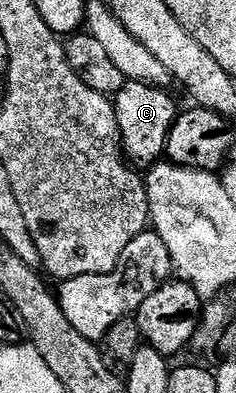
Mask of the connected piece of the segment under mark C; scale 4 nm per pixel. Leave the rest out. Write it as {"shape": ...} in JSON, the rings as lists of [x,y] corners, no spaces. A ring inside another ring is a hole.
{"shape":[[[129,80],[113,97],[117,126],[119,127],[119,143],[123,146],[123,154],[132,165],[150,166],[160,159],[167,150],[167,135],[177,115],[175,100],[170,91],[154,88],[152,84]]]}

